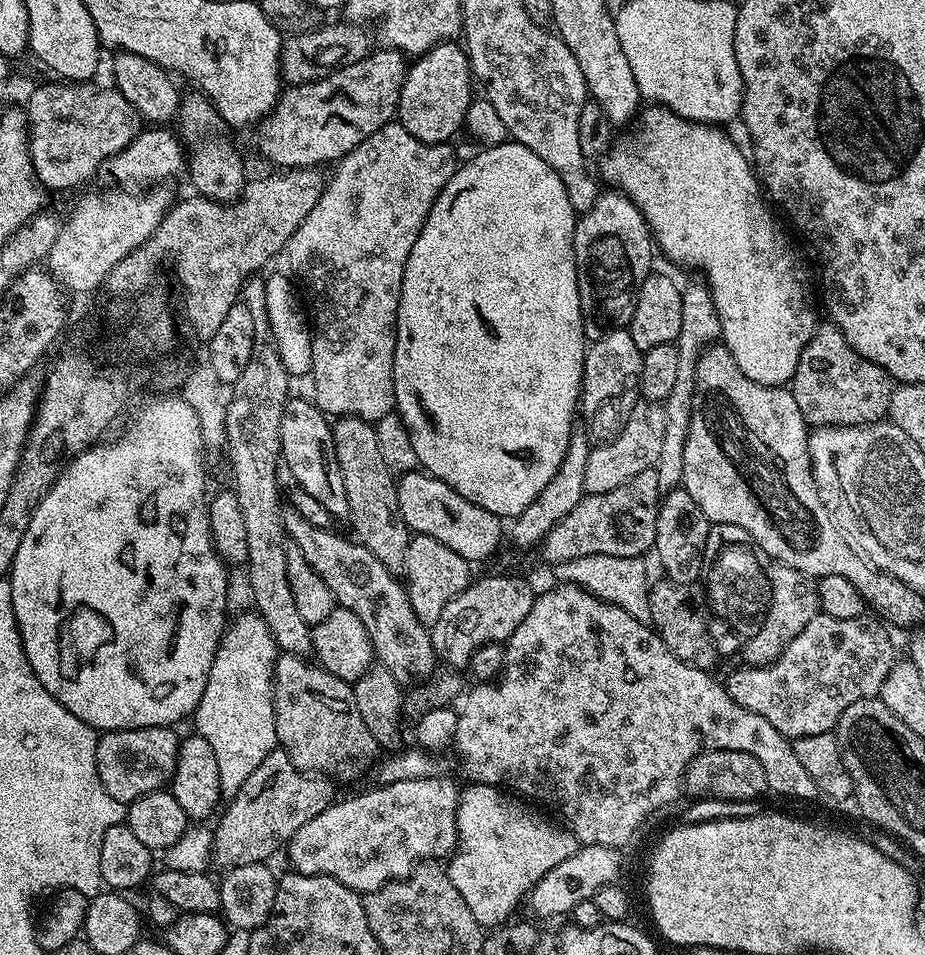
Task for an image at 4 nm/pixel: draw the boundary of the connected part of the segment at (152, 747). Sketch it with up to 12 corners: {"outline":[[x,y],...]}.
{"outline":[[171,727],[106,732],[96,745],[102,786],[131,802],[176,772]]}

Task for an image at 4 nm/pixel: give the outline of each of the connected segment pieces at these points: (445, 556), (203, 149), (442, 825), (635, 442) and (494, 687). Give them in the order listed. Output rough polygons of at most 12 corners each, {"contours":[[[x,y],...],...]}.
{"contours":[[[409,539],[402,580],[426,626],[468,587],[469,560]],[[199,90],[180,102],[197,193],[235,202],[244,160],[220,131],[224,120]],[[440,776],[337,799],[291,871],[373,892],[456,851]],[[638,402],[626,426],[586,458],[589,496],[655,468],[663,403]],[[577,584],[469,687],[469,781],[623,849],[699,752],[793,741]]]}

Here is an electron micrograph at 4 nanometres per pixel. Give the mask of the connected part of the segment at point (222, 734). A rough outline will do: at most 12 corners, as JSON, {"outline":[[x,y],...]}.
{"outline":[[229,623],[194,713],[231,798],[277,751],[278,649]]}

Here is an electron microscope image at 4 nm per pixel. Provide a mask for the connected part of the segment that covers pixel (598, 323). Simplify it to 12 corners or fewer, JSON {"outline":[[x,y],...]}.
{"outline":[[601,191],[577,219],[585,337],[627,328],[654,268],[643,212]]}

